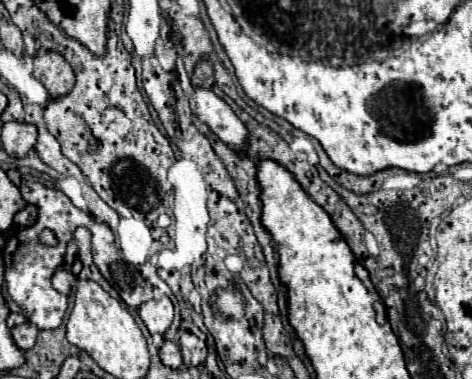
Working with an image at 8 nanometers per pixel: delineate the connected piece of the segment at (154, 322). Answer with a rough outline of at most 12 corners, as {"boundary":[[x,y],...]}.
{"boundary":[[154,298],[138,308],[148,332],[164,336],[174,318],[170,298]]}

